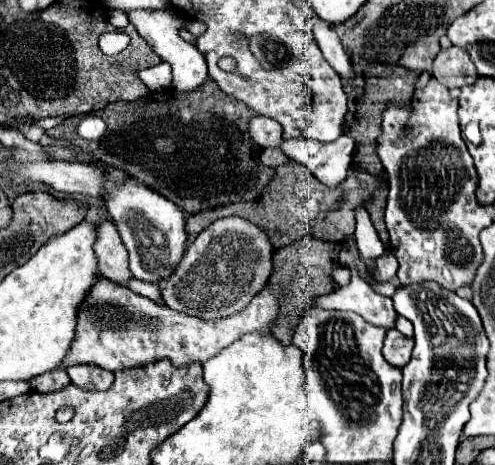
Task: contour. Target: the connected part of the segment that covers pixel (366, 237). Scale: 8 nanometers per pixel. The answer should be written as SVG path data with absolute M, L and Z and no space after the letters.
M360 209L360 213L356 213L356 231L354 231L354 241L360 249L360 255L364 257L364 261L368 265L372 265L372 259L382 255L386 251L384 243L380 241L372 221L370 221L370 215Z

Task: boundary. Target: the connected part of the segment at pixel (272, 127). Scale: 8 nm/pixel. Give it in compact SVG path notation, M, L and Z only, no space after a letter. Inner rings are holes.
M252 117L248 123L248 133L250 137L260 145L260 147L278 147L282 141L282 127L268 117Z

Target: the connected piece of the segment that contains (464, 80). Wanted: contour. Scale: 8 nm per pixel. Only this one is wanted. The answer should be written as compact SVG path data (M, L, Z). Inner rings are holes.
M450 47L446 51L440 51L438 57L434 59L432 75L448 89L458 89L474 81L476 67L472 65L464 49Z

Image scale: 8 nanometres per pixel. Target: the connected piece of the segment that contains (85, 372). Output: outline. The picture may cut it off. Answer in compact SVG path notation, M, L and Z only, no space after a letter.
M74 365L74 367L68 367L66 373L70 375L72 385L82 387L82 389L104 391L114 381L114 373L104 371L100 367L94 367L94 365Z

